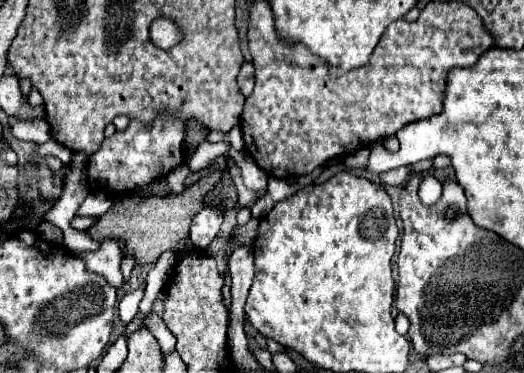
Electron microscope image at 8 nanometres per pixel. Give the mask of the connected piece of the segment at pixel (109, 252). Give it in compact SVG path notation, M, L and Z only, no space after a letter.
M106 238L102 240L102 246L98 252L86 252L86 254L78 254L88 270L104 276L116 290L122 288L126 284L126 280L122 278L120 272L120 250L118 250L118 242L114 238Z

